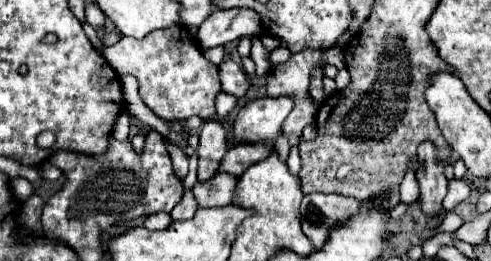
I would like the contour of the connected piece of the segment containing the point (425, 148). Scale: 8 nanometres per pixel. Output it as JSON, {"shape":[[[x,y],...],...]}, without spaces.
{"shape":[[[423,142],[423,144],[419,144],[419,160],[421,160],[421,168],[419,168],[419,174],[417,174],[417,182],[419,182],[419,206],[421,206],[421,210],[423,210],[425,216],[435,218],[435,216],[441,216],[441,214],[443,214],[441,202],[443,202],[443,198],[445,198],[445,194],[447,194],[447,178],[445,178],[443,172],[445,172],[445,166],[447,166],[449,162],[439,164],[439,162],[435,160],[435,146],[433,146],[431,142]]]}

